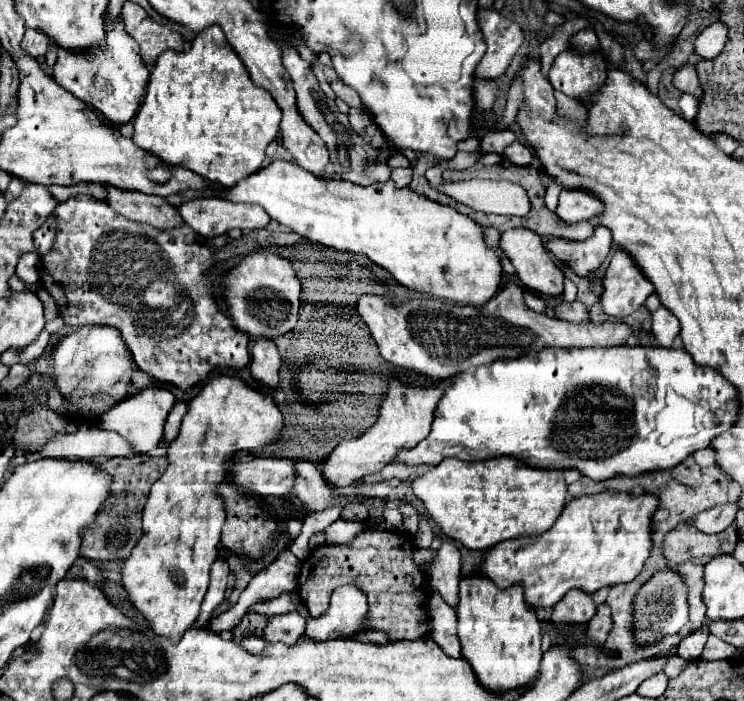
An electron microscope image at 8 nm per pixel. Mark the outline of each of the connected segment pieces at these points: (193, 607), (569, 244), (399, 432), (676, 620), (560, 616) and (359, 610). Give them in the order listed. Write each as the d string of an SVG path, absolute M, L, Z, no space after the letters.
M214 377L210 379L202 391L190 401L188 413L184 415L178 439L174 439L168 445L168 469L166 473L152 485L152 491L148 495L144 517L142 517L142 537L132 549L130 557L120 567L120 583L128 591L130 605L148 621L150 629L156 635L168 637L172 643L180 641L180 635L194 625L202 599L208 591L208 579L210 579L210 565L218 557L218 543L220 543L220 531L224 525L224 507L222 499L216 493L218 485L228 481L228 461L234 451L242 449L256 449L266 443L272 443L280 437L282 429L282 413L274 405L274 401L250 389L236 377Z
M594 225L592 237L584 241L566 241L566 239L550 239L546 249L564 265L568 265L578 277L588 279L608 257L612 247L610 229L602 225Z
M390 383L390 389L388 389L388 395L386 399L382 401L382 407L380 407L380 415L376 419L376 423L372 427L366 429L364 435L360 435L358 439L354 441L342 441L340 445L336 445L324 459L322 459L322 477L326 479L326 483L334 489L340 489L340 487L346 487L346 485L352 485L354 481L366 477L366 475L374 475L378 473L384 465L392 463L396 453L400 449L412 449L416 447L424 437L428 437L430 433L430 423L432 423L432 415L434 415L434 407L436 403L440 401L442 397L442 389L438 387L412 387L412 385L404 385L404 383Z
M678 569L656 571L636 593L632 603L632 629L638 643L654 645L662 635L674 635L688 623L688 587L686 577Z
M568 591L568 595L564 599L560 599L560 603L556 603L556 607L552 609L552 623L588 623L596 613L596 607L592 603L590 595L580 595L580 591Z
M356 585L337 587L332 593L328 611L320 619L308 619L306 637L316 641L330 641L354 637L368 631L368 599Z

